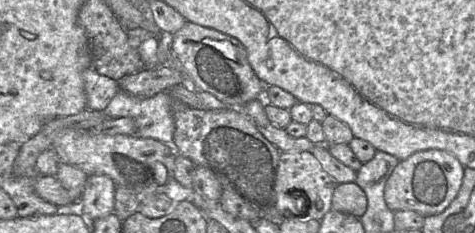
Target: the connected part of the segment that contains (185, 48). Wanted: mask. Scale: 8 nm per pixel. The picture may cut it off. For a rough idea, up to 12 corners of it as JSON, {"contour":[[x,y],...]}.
{"contour":[[189,21],[169,37],[194,89],[240,110],[264,98],[236,38]]}

